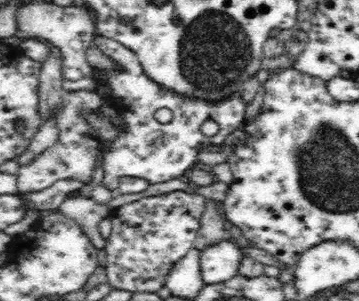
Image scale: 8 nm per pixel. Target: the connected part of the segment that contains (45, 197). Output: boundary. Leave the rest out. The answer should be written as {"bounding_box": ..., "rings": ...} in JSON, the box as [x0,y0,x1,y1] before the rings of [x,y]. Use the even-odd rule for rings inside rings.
{"bounding_box":[17,178,84,211],"rings":[[[64,178],[64,180],[58,180],[51,187],[40,190],[40,192],[17,192],[17,194],[34,204],[40,211],[57,211],[62,201],[66,199],[66,196],[73,191],[78,191],[83,185],[84,182],[81,180]]]}

